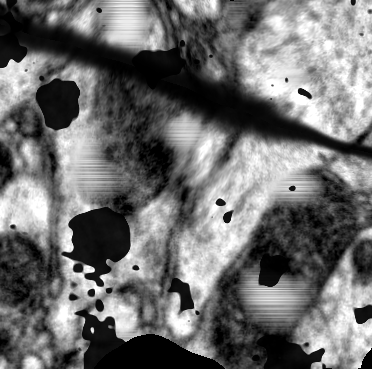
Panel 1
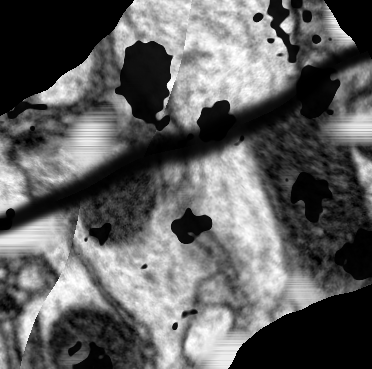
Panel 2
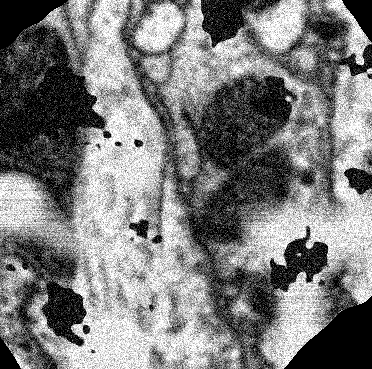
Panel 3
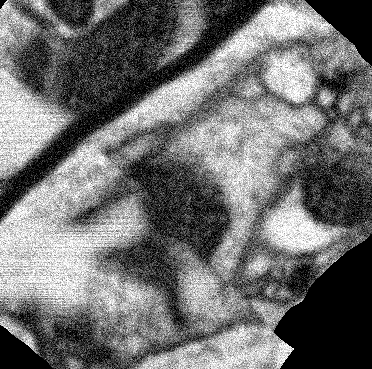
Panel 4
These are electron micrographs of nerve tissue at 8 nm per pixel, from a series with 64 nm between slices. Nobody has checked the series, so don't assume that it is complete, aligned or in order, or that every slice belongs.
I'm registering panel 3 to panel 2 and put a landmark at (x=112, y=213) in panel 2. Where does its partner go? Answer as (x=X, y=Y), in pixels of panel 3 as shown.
(x=238, y=109)

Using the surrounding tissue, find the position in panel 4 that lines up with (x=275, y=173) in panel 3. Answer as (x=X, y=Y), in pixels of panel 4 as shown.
(x=172, y=274)

